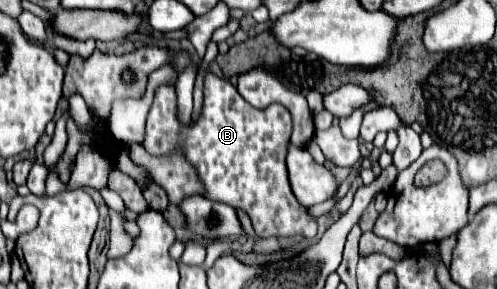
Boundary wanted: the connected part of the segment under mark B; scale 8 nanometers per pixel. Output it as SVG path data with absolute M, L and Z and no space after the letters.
M207 73L203 113L199 121L189 127L183 127L177 121L175 89L169 85L157 89L147 117L143 147L151 155L165 155L175 147L181 147L197 169L207 191L205 195L247 211L259 237L289 237L301 233L311 239L317 233L317 223L307 215L307 209L297 203L285 175L285 145L289 143L289 135L291 115L285 107L269 105L267 109L255 109L241 99L229 81Z

